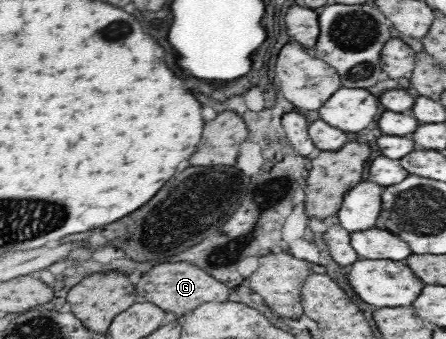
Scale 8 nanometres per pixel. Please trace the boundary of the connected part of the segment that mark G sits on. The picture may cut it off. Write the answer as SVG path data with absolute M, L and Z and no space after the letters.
M161 262L141 276L136 285L137 300L159 306L166 313L173 313L178 319L192 312L198 305L215 302L227 302L229 288L213 276L191 263Z

